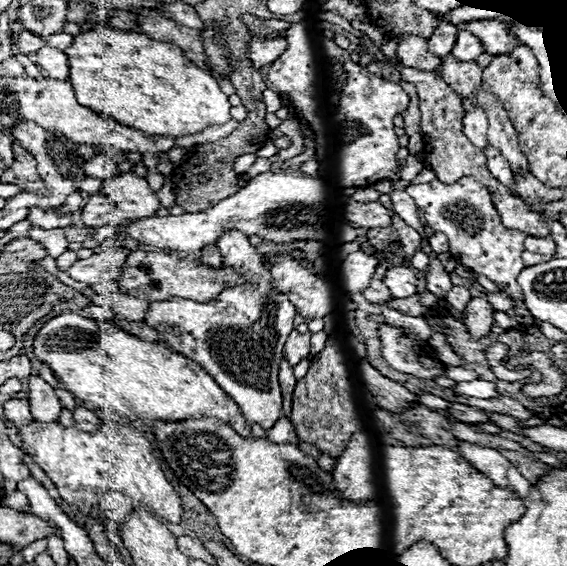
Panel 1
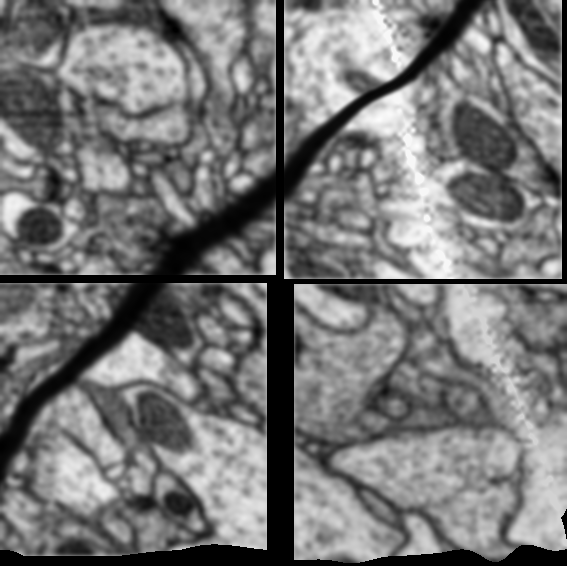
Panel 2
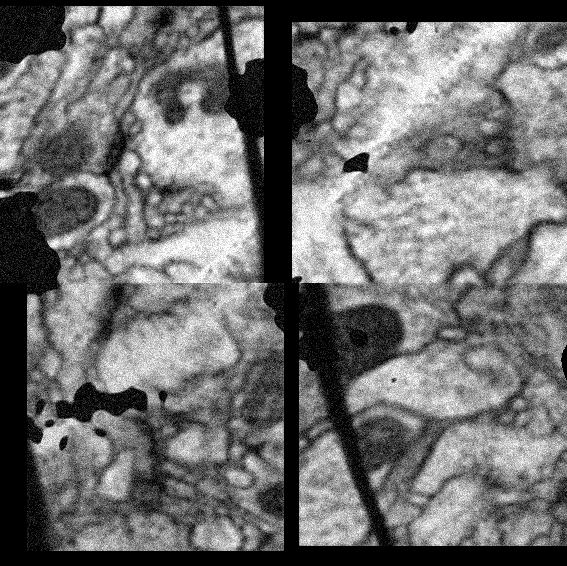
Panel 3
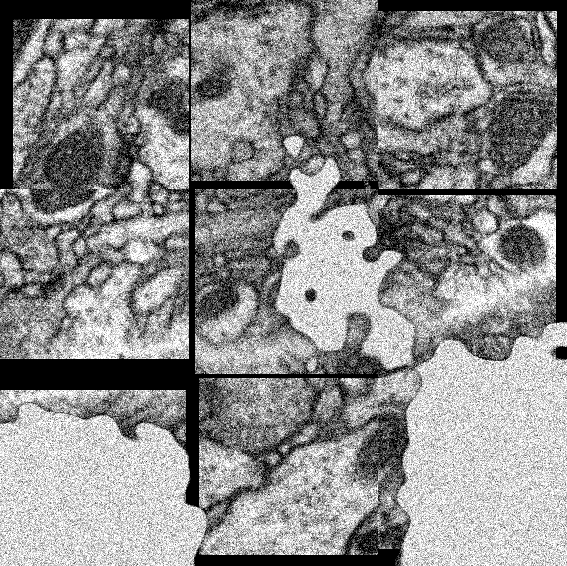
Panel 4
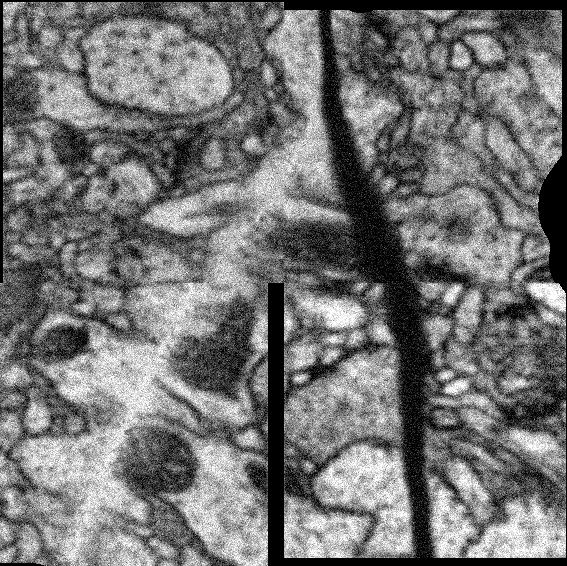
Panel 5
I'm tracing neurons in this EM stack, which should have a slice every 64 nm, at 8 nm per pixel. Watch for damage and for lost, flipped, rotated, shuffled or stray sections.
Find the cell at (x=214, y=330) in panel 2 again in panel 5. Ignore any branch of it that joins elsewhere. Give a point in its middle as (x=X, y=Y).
(x=304, y=354)

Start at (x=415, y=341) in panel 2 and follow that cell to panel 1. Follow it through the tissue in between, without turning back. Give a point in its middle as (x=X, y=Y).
(x=388, y=394)

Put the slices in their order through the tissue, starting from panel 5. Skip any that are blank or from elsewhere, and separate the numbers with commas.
5, 1, 3, 4, 2

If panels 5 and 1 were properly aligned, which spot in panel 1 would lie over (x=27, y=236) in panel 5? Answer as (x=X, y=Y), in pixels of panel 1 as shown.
(x=26, y=245)

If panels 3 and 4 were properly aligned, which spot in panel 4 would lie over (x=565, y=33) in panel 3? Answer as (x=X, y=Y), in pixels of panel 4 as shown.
(x=226, y=303)

